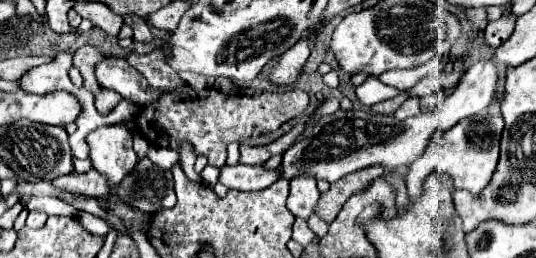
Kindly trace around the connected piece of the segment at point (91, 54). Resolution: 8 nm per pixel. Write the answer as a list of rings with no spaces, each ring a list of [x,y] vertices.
[[[85,45],[74,53],[74,67],[78,67],[82,71],[82,77],[84,77],[84,87],[90,91],[90,93],[100,93],[102,87],[100,83],[96,83],[96,73],[94,73],[94,67],[96,63],[100,63],[100,59],[106,59],[110,57],[108,53],[100,51],[98,47]]]

